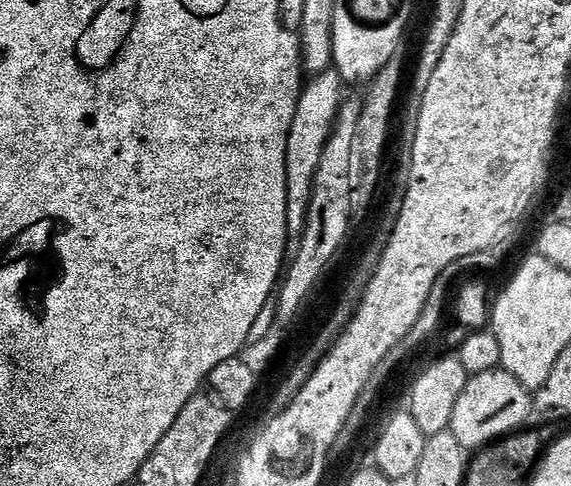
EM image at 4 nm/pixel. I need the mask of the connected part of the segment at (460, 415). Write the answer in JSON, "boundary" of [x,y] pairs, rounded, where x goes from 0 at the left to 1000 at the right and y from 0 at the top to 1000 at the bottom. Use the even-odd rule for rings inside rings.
{"boundary":[[[867,755],[860,763],[830,767],[814,786],[814,798],[797,829],[786,883],[804,903],[816,928],[835,928],[844,920],[900,889],[921,872],[930,842],[930,809],[886,759]]]}

